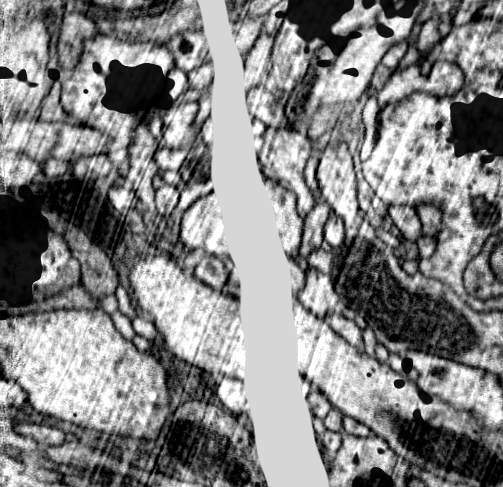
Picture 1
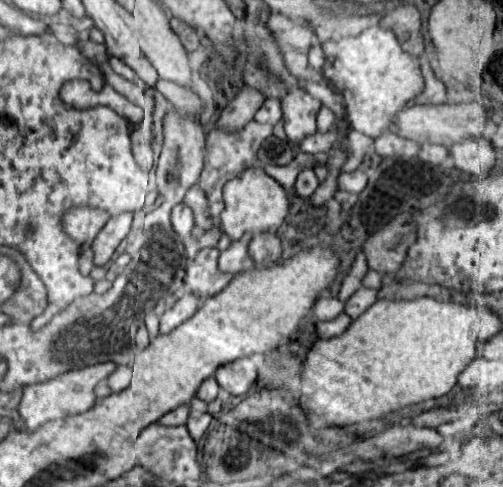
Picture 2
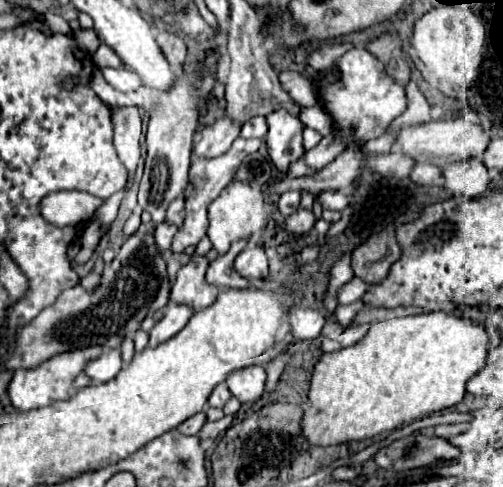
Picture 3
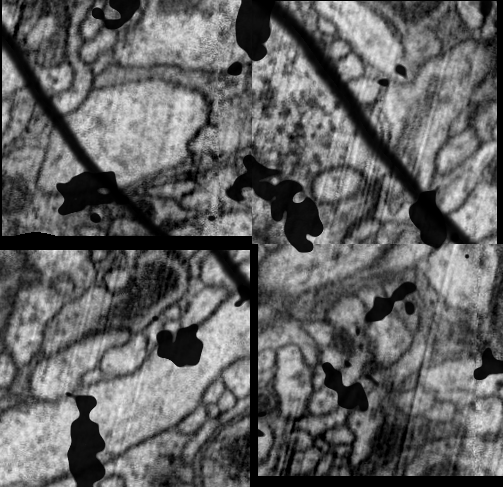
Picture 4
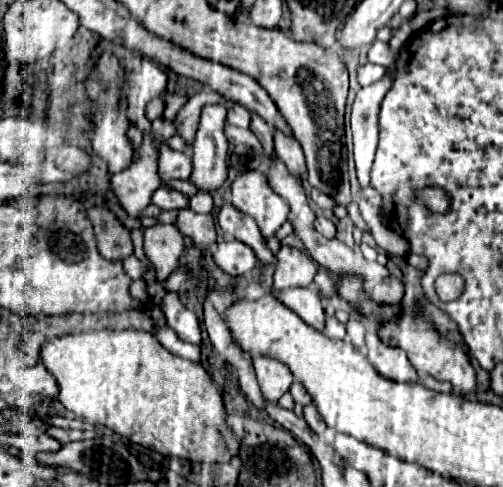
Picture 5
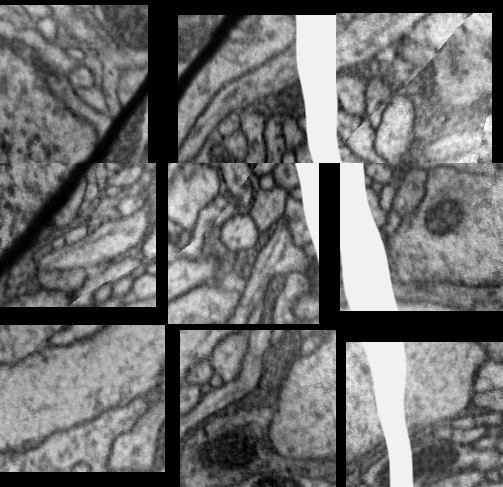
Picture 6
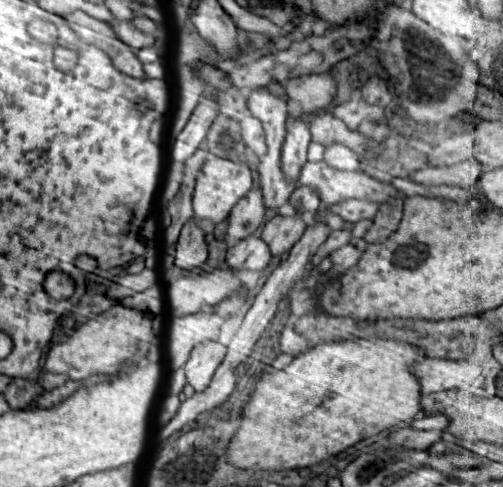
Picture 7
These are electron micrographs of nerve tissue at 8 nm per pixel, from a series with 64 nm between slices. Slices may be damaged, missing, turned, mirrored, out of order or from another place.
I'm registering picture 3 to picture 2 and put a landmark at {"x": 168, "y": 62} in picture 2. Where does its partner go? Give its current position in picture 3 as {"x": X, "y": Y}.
{"x": 154, "y": 80}

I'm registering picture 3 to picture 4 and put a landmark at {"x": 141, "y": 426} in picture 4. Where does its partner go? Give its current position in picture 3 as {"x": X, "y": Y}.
{"x": 146, "y": 426}

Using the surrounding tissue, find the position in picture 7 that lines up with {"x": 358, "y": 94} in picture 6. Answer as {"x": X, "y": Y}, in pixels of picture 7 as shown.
{"x": 358, "y": 83}

